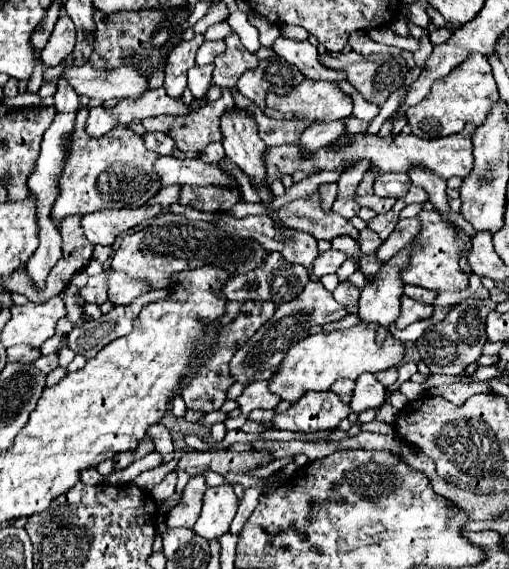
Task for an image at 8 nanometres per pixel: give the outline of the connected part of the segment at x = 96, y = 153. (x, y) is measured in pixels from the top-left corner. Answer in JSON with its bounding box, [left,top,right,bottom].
[51,119,161,229]

